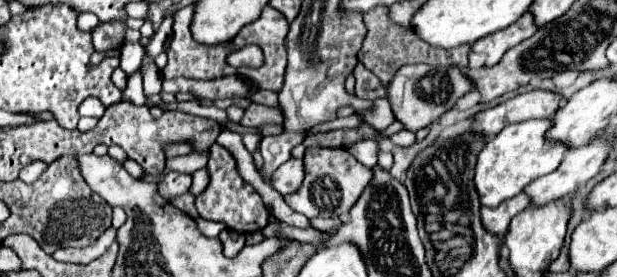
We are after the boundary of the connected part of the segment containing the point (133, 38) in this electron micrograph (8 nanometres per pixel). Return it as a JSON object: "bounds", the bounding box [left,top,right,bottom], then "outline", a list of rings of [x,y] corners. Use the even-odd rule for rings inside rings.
{"bounds":[120,30,145,75],"outline":[[[126,30],[125,43],[121,48],[120,67],[128,75],[137,71],[145,55],[144,48],[139,44],[141,34],[138,30]]]}

